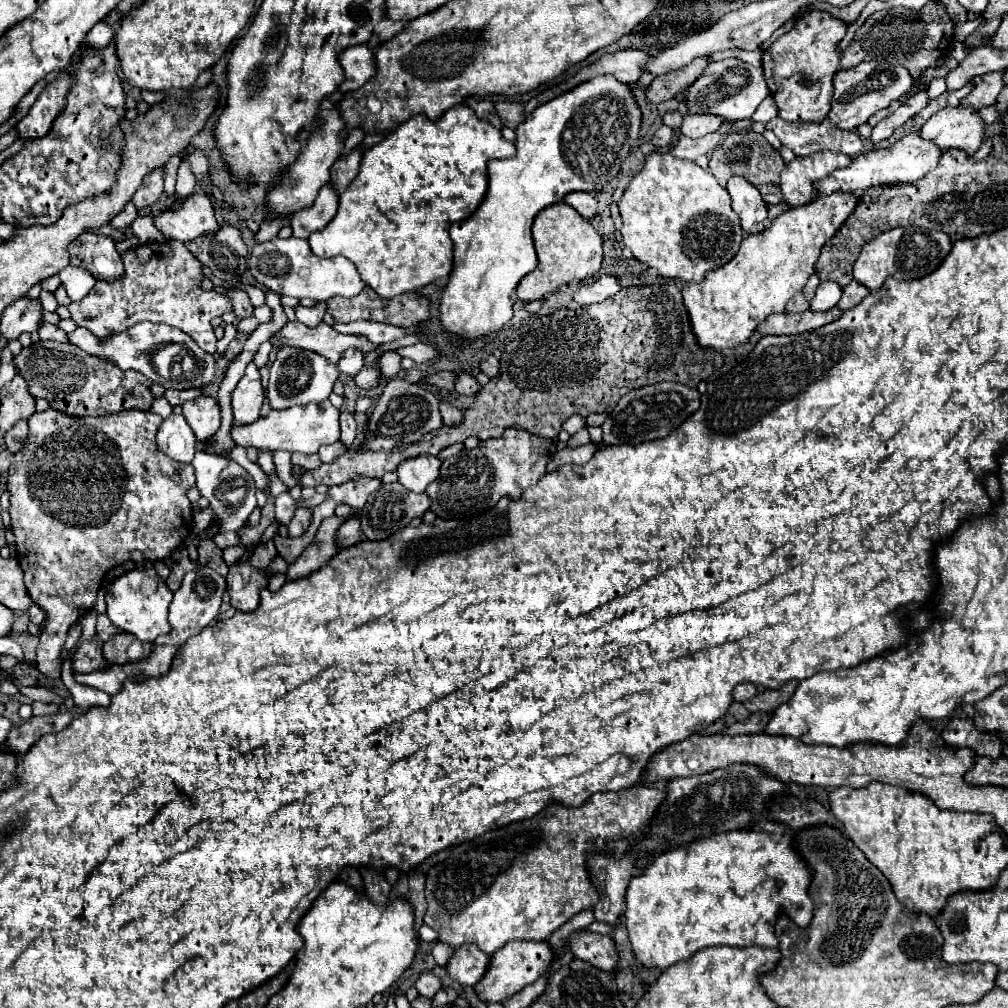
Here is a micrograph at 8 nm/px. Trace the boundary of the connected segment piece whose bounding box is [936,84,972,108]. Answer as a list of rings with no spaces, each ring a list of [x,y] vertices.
[[[966,84],[962,90],[956,90],[956,92],[944,92],[940,98],[936,98],[936,108],[944,108],[944,106],[958,106],[960,100],[968,94],[968,90],[972,88],[972,84]]]

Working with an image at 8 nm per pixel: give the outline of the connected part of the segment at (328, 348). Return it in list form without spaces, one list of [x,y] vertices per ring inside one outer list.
[[[298,320],[296,322],[288,322],[270,342],[276,348],[288,344],[288,346],[312,350],[312,352],[328,358],[332,364],[336,364],[338,356],[350,346],[358,348],[364,354],[368,354],[368,352],[372,352],[376,348],[366,336],[340,334],[332,326],[328,326],[326,322],[320,322],[314,328],[308,328],[306,324],[302,324]]]

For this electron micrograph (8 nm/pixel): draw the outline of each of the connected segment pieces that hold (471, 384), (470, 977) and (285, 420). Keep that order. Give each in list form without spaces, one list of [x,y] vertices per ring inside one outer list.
[[[460,374],[456,380],[456,390],[458,394],[464,394],[464,396],[476,396],[480,390],[480,384],[474,380],[474,376]]]
[[[464,944],[456,948],[454,956],[446,966],[446,972],[452,980],[466,986],[474,986],[484,978],[488,966],[490,956],[486,952],[482,952],[476,944]]]
[[[324,400],[320,404],[306,404],[306,406],[292,406],[284,412],[270,412],[266,418],[260,418],[248,426],[232,428],[232,438],[238,446],[254,446],[258,450],[288,450],[288,452],[304,452],[316,454],[320,446],[334,444],[340,440],[340,426],[338,426],[340,410]]]

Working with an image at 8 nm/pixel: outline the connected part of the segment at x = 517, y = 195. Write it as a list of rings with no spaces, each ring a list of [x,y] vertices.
[[[600,76],[538,106],[516,128],[516,156],[510,160],[492,160],[488,164],[490,184],[484,202],[468,220],[456,222],[450,228],[450,238],[454,242],[454,266],[440,298],[440,324],[448,336],[478,340],[510,322],[512,294],[518,282],[538,264],[530,232],[534,216],[542,208],[560,202],[568,192],[592,192],[598,186],[612,182],[622,166],[622,160],[636,146],[640,118],[642,114],[628,86],[612,80],[612,76]]]

